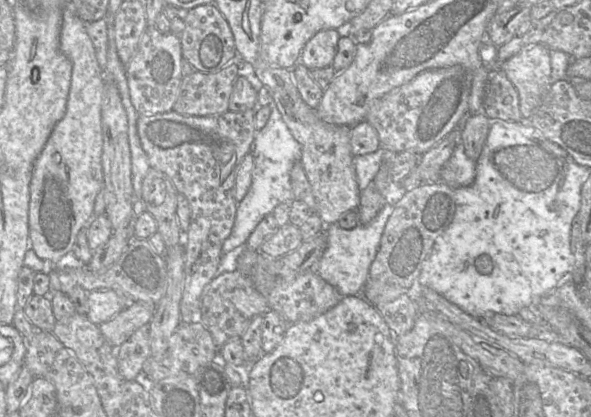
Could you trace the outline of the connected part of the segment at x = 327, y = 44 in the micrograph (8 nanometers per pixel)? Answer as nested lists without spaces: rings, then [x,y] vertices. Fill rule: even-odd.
[[[325,29],[317,32],[304,46],[300,62],[308,69],[331,66],[340,38],[341,35],[337,29]]]

